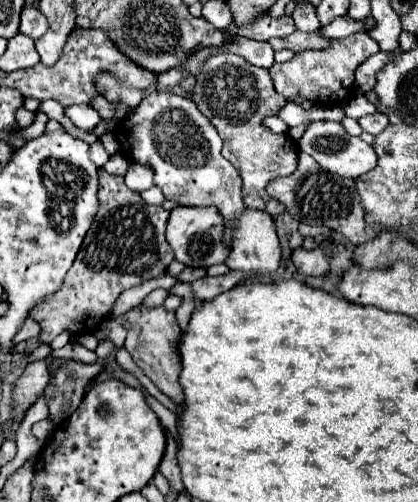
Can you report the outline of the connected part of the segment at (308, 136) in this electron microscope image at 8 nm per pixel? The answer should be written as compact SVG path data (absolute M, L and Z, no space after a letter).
M314 121L306 129L306 133L300 137L298 147L300 147L300 151L306 151L308 155L312 155L322 169L342 175L342 177L356 179L376 167L376 153L372 149L372 145L364 143L360 137L350 137L344 131L342 123L336 123L336 121Z

